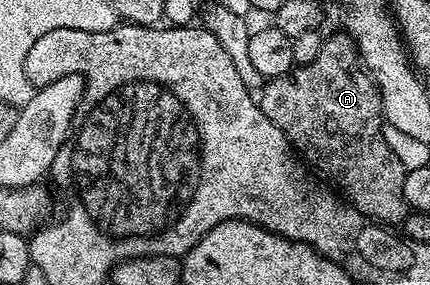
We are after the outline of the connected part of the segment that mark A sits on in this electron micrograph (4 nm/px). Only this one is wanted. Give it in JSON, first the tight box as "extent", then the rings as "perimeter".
{"extent":[257,30,409,226],"perimeter":[[[340,30],[336,36],[328,35],[313,62],[270,77],[258,93],[257,103],[265,118],[287,135],[292,149],[324,181],[332,180],[327,182],[362,216],[384,226],[402,225],[409,211],[405,202],[407,169],[382,137],[385,121],[379,87],[361,63],[350,34]]]}

